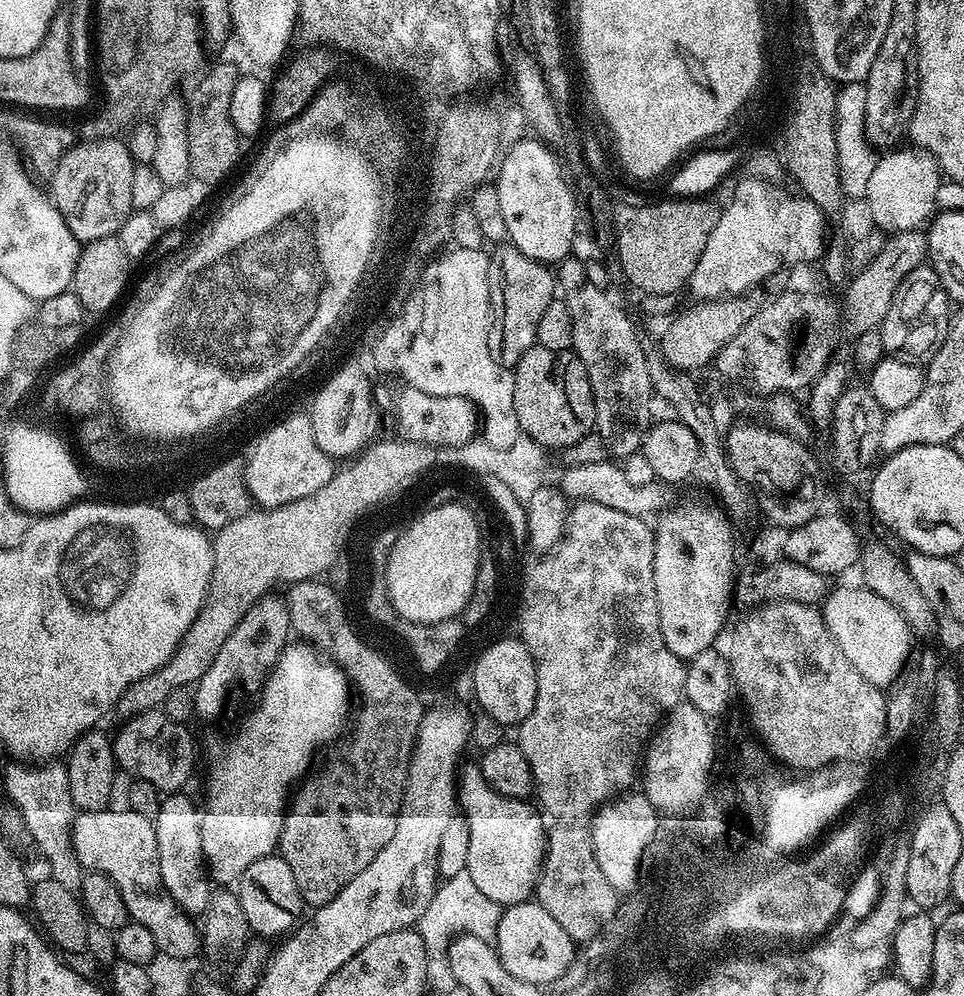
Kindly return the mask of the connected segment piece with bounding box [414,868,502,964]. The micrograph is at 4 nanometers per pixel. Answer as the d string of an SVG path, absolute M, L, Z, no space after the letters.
M463 868L458 874L447 877L437 887L430 905L426 906L426 910L419 915L414 928L426 946L429 961L436 964L440 960L443 961L444 951L448 945L447 939L451 937L450 930L456 929L454 931L474 936L493 937L500 922L501 911L502 906L487 898L468 870Z

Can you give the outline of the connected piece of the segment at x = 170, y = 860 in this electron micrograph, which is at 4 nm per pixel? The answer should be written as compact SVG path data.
M170 794L164 798L158 818L155 817L159 844L160 878L167 895L190 914L203 913L212 893L212 879L204 857L203 809L185 794Z

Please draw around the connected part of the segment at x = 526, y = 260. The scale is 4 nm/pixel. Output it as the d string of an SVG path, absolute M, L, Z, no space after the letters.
M509 247L509 252L501 260L498 260L498 272L504 275L504 308L502 304L502 328L511 334L512 345L509 352L499 349L498 355L501 364L505 366L519 365L525 352L529 352L536 344L538 324L542 322L543 315L548 307L557 299L556 284L558 288L558 276L549 265L541 260L527 256L520 252L519 248Z

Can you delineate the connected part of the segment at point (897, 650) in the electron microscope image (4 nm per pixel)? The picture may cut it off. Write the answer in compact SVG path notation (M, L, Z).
M836 586L823 600L822 613L835 641L842 646L843 653L866 681L881 690L897 683L912 652L912 624L899 609L886 598L880 597L871 587Z

